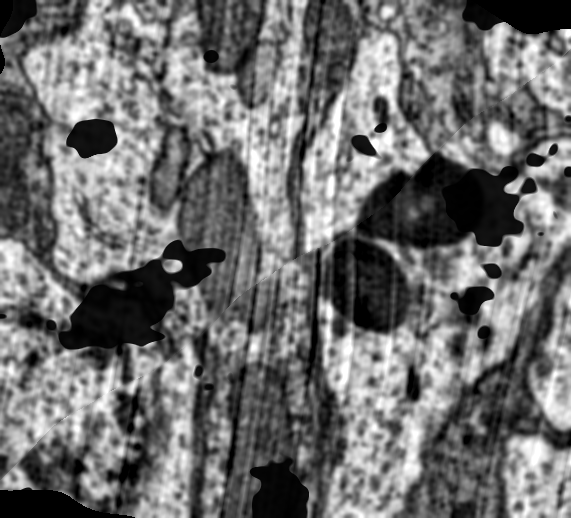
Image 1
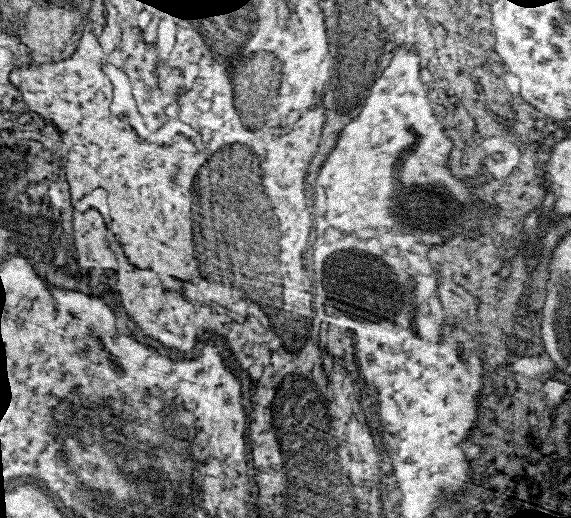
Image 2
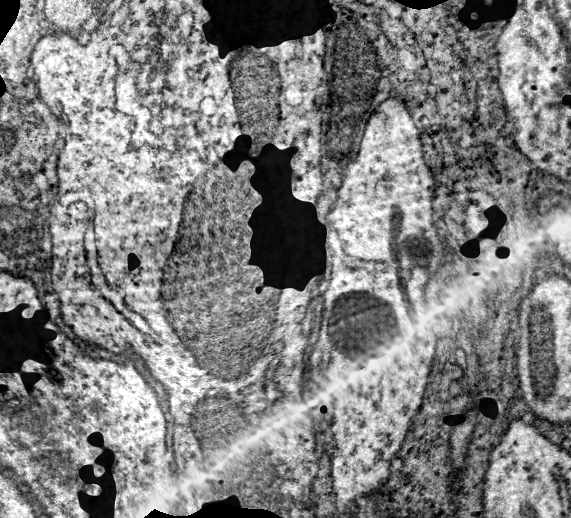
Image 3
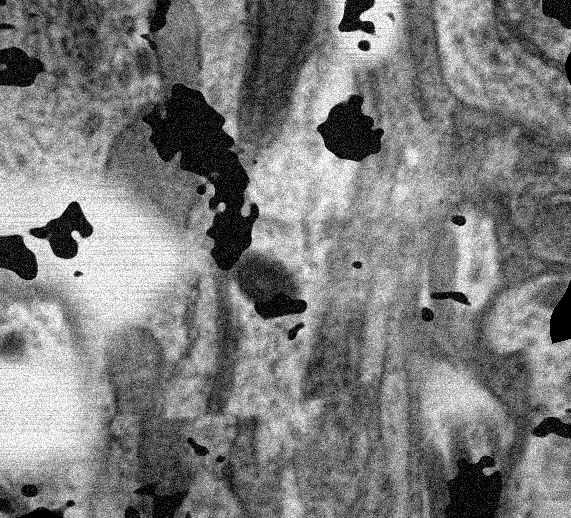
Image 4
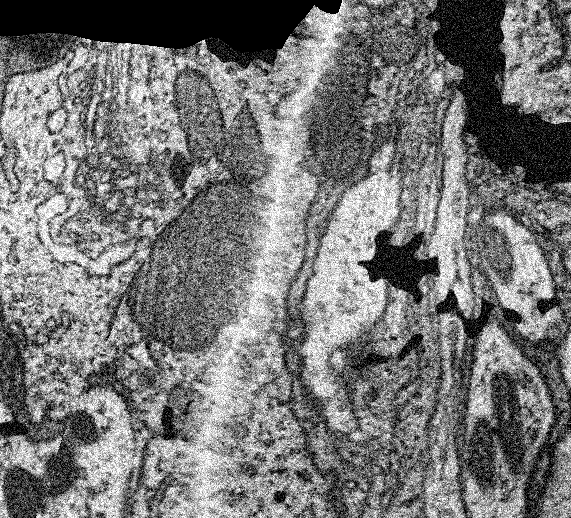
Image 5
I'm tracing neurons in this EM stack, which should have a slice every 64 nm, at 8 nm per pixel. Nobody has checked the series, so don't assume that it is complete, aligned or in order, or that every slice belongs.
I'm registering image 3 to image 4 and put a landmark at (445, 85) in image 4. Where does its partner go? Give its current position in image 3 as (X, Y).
(517, 149)

